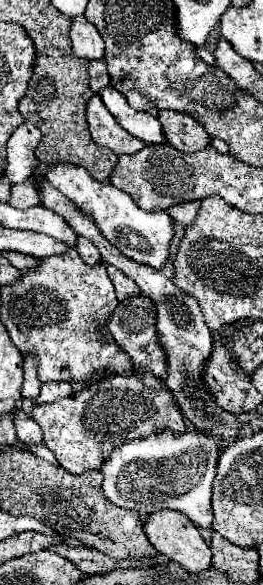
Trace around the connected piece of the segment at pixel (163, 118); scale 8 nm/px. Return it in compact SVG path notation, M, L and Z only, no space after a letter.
M159 111L159 121L165 131L165 139L179 151L195 153L209 145L209 135L205 129L187 113L177 111Z

